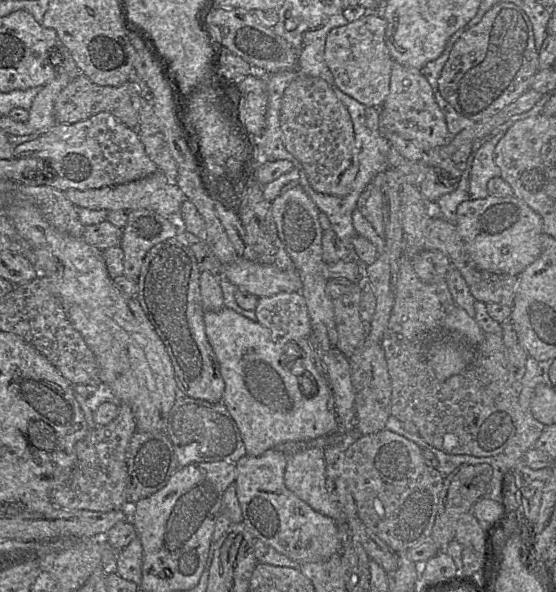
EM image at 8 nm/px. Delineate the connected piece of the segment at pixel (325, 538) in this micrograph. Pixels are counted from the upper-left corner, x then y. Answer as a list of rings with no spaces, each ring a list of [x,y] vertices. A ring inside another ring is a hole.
[[[271,448],[258,457],[245,455],[235,463],[234,484],[248,531],[267,546],[297,563],[322,562],[341,551],[341,526],[313,510],[284,484],[288,454]]]

